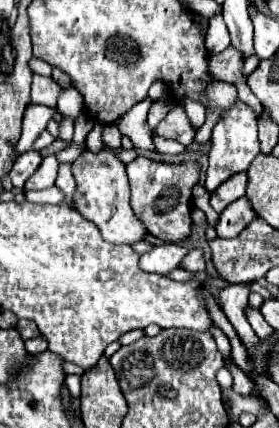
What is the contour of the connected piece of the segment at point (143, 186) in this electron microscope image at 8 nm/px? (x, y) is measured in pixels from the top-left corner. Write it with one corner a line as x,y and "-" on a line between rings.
137,157
127,165
127,177
131,185
131,207
141,219
147,233
153,237
179,243
191,235
191,187
199,181
199,165
197,163
157,163
145,157

